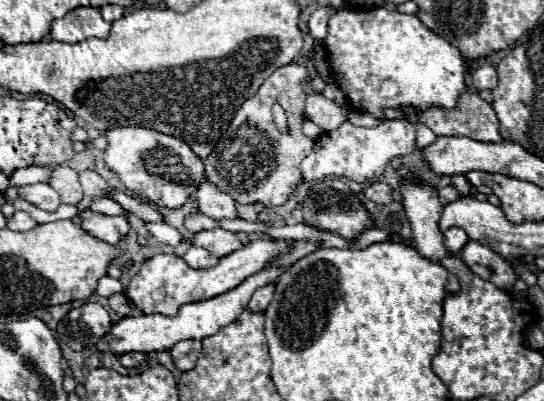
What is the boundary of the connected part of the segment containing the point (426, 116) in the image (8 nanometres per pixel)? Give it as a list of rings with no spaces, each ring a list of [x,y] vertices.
[[[465,91],[461,97],[459,97],[459,103],[455,109],[441,109],[441,107],[431,107],[427,111],[421,111],[421,113],[415,113],[415,111],[407,111],[407,117],[411,121],[421,121],[425,123],[435,135],[465,135],[465,137],[471,137],[475,141],[481,141],[481,143],[501,143],[503,137],[499,133],[499,121],[497,121],[497,115],[493,111],[493,107],[481,99],[477,93],[469,93]]]

